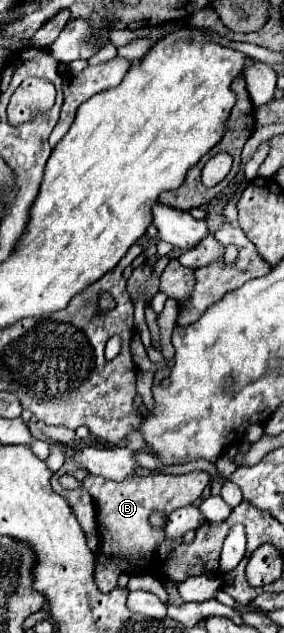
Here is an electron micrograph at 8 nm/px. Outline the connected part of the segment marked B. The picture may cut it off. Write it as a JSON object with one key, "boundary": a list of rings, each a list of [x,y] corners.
{"boundary":[[[196,470],[182,476],[170,476],[170,474],[150,474],[150,476],[130,476],[124,482],[112,482],[102,476],[88,474],[82,482],[78,482],[74,476],[60,476],[62,488],[86,488],[94,500],[96,506],[96,522],[98,522],[98,560],[94,570],[94,582],[100,588],[100,592],[110,592],[118,586],[118,576],[122,572],[134,574],[140,570],[140,564],[150,562],[158,550],[158,546],[164,542],[166,532],[164,528],[154,528],[150,524],[152,512],[162,512],[164,516],[170,516],[176,508],[194,504],[204,488],[210,483],[210,474]]]}

